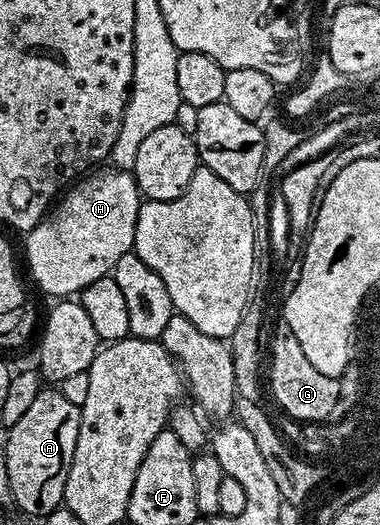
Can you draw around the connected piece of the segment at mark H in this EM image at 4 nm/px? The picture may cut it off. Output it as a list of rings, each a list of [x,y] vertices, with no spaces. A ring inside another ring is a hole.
[[[113,165],[107,168],[107,171],[95,170],[87,174],[69,192],[71,195],[67,194],[57,204],[58,211],[57,207],[51,210],[42,222],[34,226],[25,236],[26,259],[30,262],[30,275],[48,294],[58,295],[54,297],[77,296],[88,285],[92,285],[92,281],[107,278],[113,272],[116,261],[120,261],[120,257],[131,254],[140,206],[138,182],[129,171],[120,171]]]

